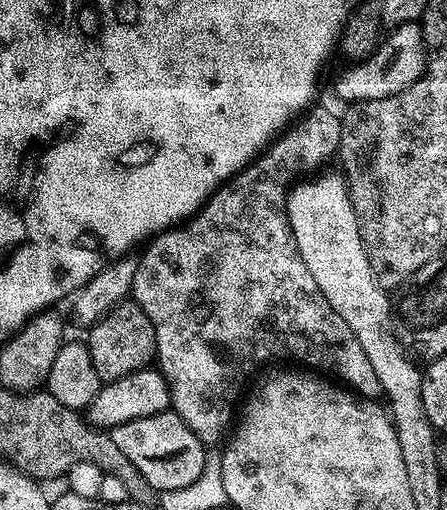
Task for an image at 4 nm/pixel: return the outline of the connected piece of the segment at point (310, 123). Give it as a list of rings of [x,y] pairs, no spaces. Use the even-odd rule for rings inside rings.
[[[311,106],[307,108],[306,111],[303,112],[281,136],[275,138],[270,144],[270,147],[267,148],[266,151],[261,152],[247,168],[237,172],[236,175],[234,175],[231,180],[227,180],[225,184],[221,184],[218,191],[213,192],[213,194],[207,198],[205,204],[203,204],[189,220],[165,232],[158,233],[157,236],[153,237],[153,239],[145,245],[145,248],[147,247],[146,253],[141,253],[141,255],[138,256],[136,278],[132,282],[130,291],[134,303],[140,305],[144,310],[144,314],[148,314],[148,318],[154,327],[156,364],[170,387],[170,408],[175,416],[178,416],[186,423],[188,430],[192,430],[192,434],[196,434],[196,438],[200,438],[200,442],[207,446],[213,446],[218,439],[221,441],[223,437],[227,435],[228,429],[231,427],[232,421],[236,416],[236,408],[234,412],[234,403],[237,402],[238,395],[241,394],[242,387],[246,384],[246,379],[248,379],[265,360],[297,362],[307,369],[317,370],[322,374],[329,374],[335,381],[341,382],[345,387],[353,390],[362,398],[378,398],[382,396],[380,378],[376,378],[376,370],[372,370],[372,362],[368,362],[368,354],[364,354],[364,349],[360,347],[360,342],[356,342],[356,334],[352,334],[352,330],[348,330],[348,322],[344,322],[344,318],[340,318],[340,314],[336,314],[336,310],[332,310],[332,306],[328,306],[324,294],[320,294],[320,286],[316,286],[316,281],[312,278],[312,274],[308,274],[308,266],[304,266],[304,258],[300,258],[300,254],[296,250],[294,235],[292,234],[290,223],[286,217],[286,193],[291,187],[292,181],[295,178],[301,177],[303,174],[313,173],[310,172],[313,168],[319,167],[318,169],[321,169],[323,167],[321,164],[324,163],[329,156],[333,157],[340,146],[342,116],[339,115],[339,113],[334,113],[330,108],[318,107],[319,106]]]

